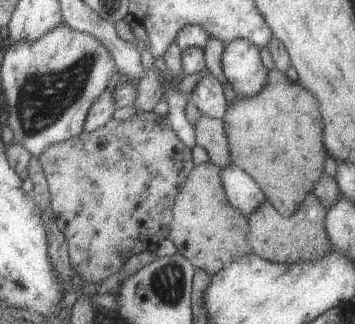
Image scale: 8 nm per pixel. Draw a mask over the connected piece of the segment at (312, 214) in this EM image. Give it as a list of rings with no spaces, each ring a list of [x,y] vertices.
[[[313,192],[305,195],[303,203],[289,217],[278,214],[274,207],[265,201],[261,207],[257,207],[257,211],[246,217],[250,227],[248,241],[251,245],[251,254],[258,255],[271,263],[283,265],[321,259],[332,250],[323,223],[325,213],[327,211],[324,205],[321,205]]]

